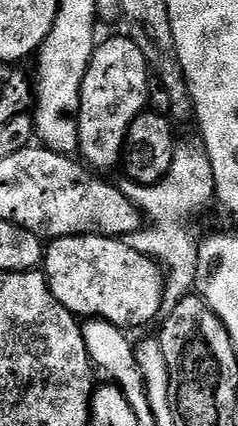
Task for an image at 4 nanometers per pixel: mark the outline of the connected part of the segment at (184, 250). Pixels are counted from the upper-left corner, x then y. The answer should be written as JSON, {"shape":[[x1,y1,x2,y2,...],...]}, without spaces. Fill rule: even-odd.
{"shape":[[179,144,174,150,172,167,168,171,168,175,164,175,164,179,160,179,155,185,141,185,135,181,123,179,123,181,119,180,117,182,117,187,142,212,143,218,148,222,145,227,137,229,135,233,130,234,128,244,136,251,146,253,148,256,155,258,158,264,162,266,166,275,166,290,162,300,162,313,168,314,172,311,172,307,176,307,176,303,180,303,184,298,191,296,196,289,198,251,196,240,194,241,194,233,190,230,190,224,194,221,194,213,200,212,209,201,213,202,215,200,212,163,201,144]]}

